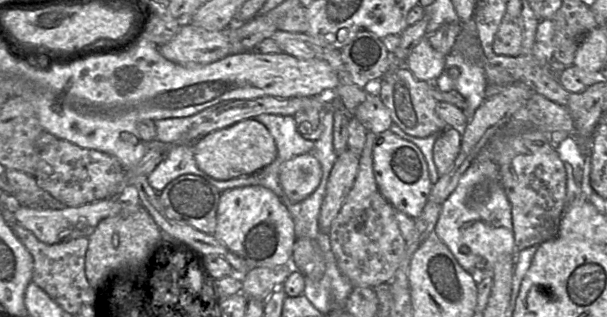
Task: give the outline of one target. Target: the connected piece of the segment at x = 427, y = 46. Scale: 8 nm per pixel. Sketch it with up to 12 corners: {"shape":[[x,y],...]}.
{"shape":[[426,36],[406,66],[417,79],[435,82],[446,56]]}

